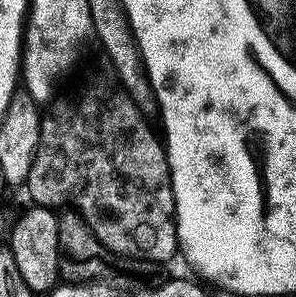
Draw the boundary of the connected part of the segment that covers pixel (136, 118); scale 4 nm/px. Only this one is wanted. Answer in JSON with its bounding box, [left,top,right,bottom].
[25,71,180,261]

